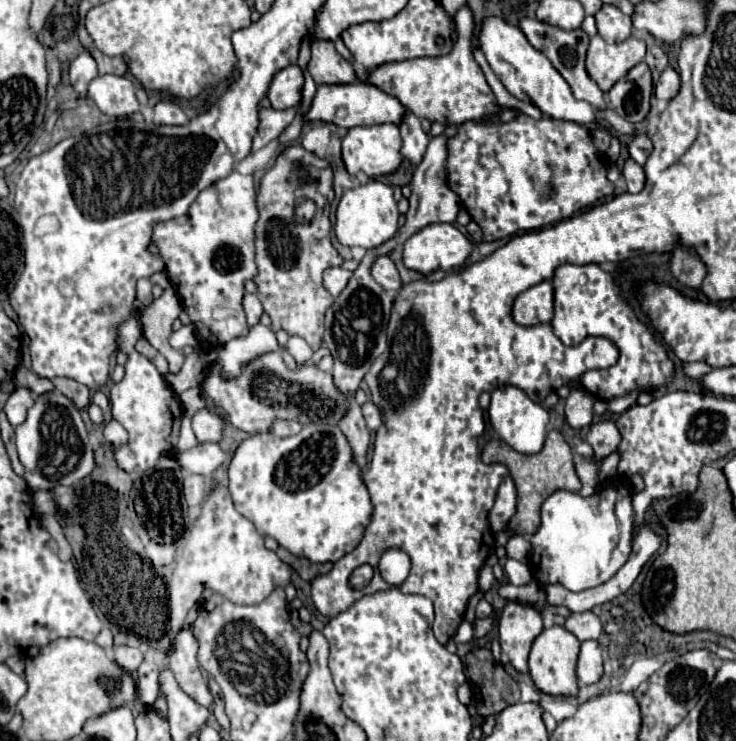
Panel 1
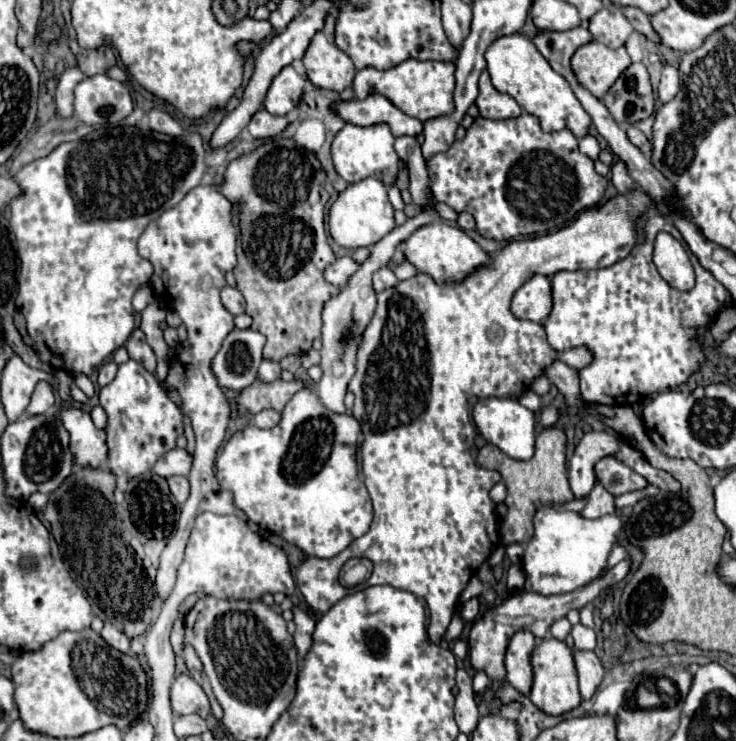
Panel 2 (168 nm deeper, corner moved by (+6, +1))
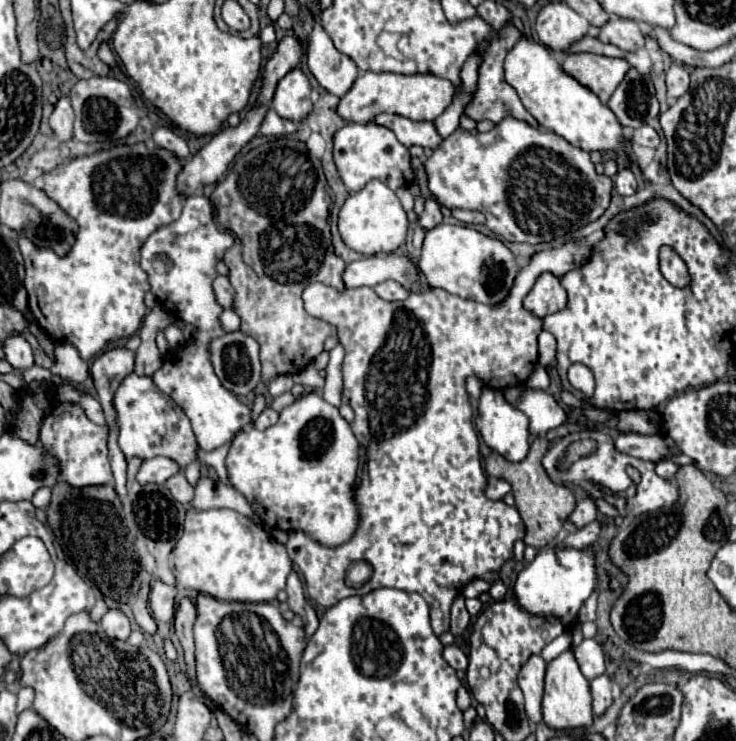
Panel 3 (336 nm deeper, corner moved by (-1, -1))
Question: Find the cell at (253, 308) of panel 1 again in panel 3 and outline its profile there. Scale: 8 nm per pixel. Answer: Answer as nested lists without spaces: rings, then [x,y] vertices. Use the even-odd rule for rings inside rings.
[[[216,276],[214,282],[212,282],[212,288],[214,288],[214,296],[218,300],[218,304],[222,308],[232,308],[232,298],[234,298],[234,288],[232,288],[232,294],[230,294],[230,282],[226,276]]]

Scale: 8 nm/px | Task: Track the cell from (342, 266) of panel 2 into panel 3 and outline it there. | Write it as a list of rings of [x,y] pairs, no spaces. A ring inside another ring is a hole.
[[[382,254],[380,256],[368,256],[362,260],[352,262],[344,272],[344,284],[346,288],[358,288],[358,286],[376,286],[384,280],[396,280],[406,290],[418,280],[418,270],[412,264],[408,256],[398,254]]]

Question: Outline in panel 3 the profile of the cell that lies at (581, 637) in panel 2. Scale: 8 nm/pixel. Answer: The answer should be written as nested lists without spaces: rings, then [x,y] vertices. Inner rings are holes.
[[[584,640],[580,646],[574,648],[574,656],[580,666],[580,672],[588,680],[594,680],[598,678],[598,674],[604,674],[604,652],[596,640]]]

